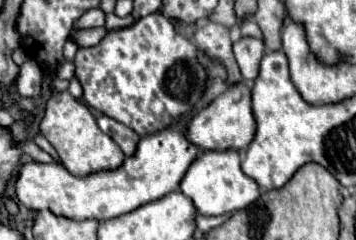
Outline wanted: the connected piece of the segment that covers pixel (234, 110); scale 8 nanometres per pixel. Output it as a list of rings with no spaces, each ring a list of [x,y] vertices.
[[[243,81],[229,85],[225,93],[221,93],[207,107],[197,111],[187,127],[187,137],[199,149],[245,149],[255,137],[255,117],[251,111],[251,87]]]

